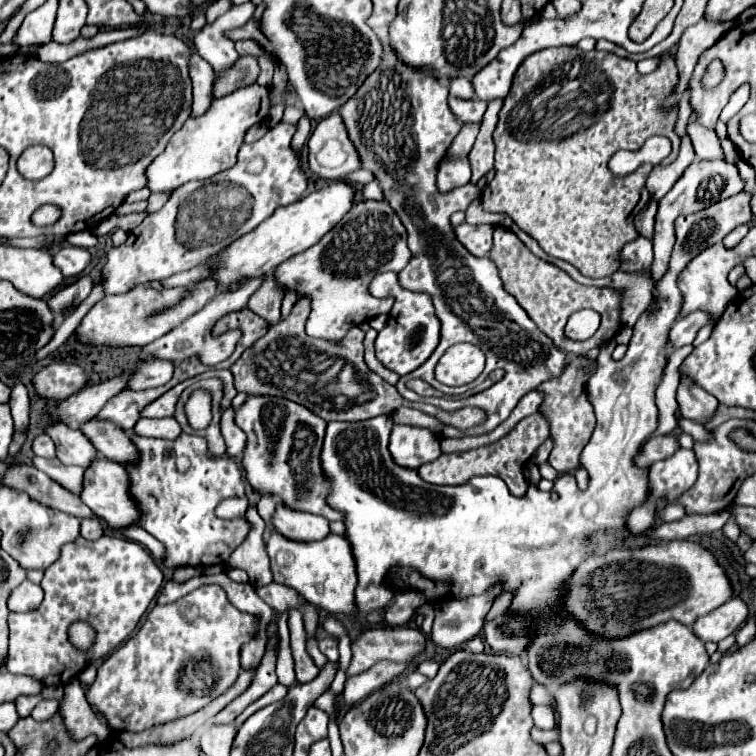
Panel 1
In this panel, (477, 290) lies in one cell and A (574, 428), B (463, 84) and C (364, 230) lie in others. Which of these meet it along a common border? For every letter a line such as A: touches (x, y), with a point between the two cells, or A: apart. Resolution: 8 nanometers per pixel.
A: touches (557, 376)
B: touches (448, 88)
C: touches (405, 231)

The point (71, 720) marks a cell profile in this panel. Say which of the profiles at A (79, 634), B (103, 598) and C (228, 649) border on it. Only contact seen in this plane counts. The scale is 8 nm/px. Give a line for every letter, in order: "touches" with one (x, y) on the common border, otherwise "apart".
A: apart
B: touches (69, 682)
C: touches (98, 712)

